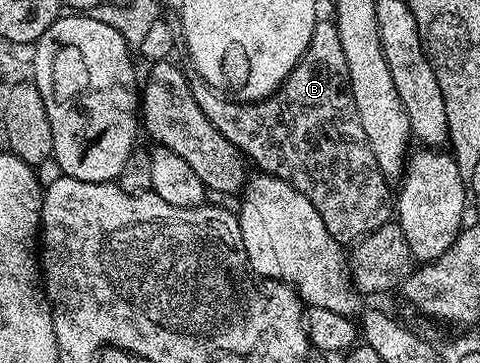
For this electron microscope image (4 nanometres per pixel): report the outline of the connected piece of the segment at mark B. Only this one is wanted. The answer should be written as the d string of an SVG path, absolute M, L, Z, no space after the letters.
M320 18L313 29L313 37L289 77L269 97L255 103L228 97L208 85L200 75L189 79L193 101L201 105L201 113L209 117L213 129L225 137L242 155L255 163L264 175L272 175L281 181L289 181L293 189L305 193L313 201L313 209L321 213L325 229L341 244L351 245L363 238L368 231L375 231L393 219L393 187L381 173L373 149L369 149L369 137L361 129L361 117L357 117L357 105L353 101L349 65L341 50L341 36L337 25L330 18Z

